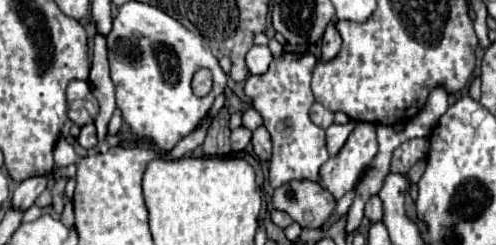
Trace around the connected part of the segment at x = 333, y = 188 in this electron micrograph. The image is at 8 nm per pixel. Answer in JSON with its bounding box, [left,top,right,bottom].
[320,122,378,200]

